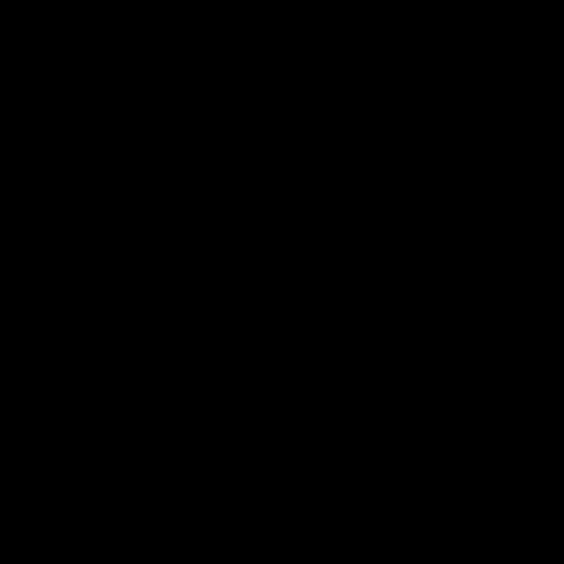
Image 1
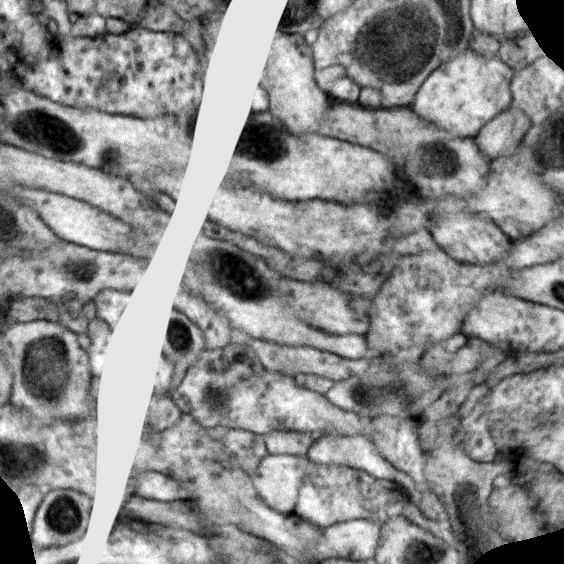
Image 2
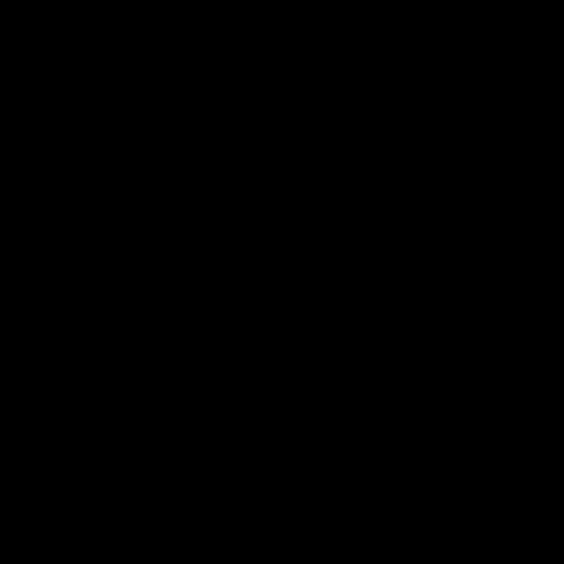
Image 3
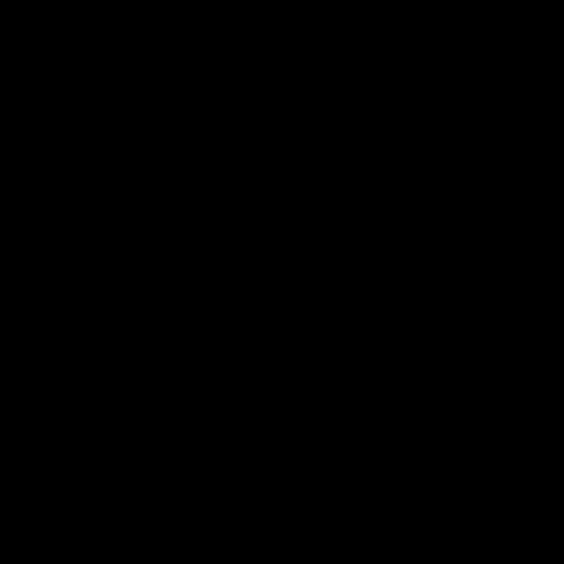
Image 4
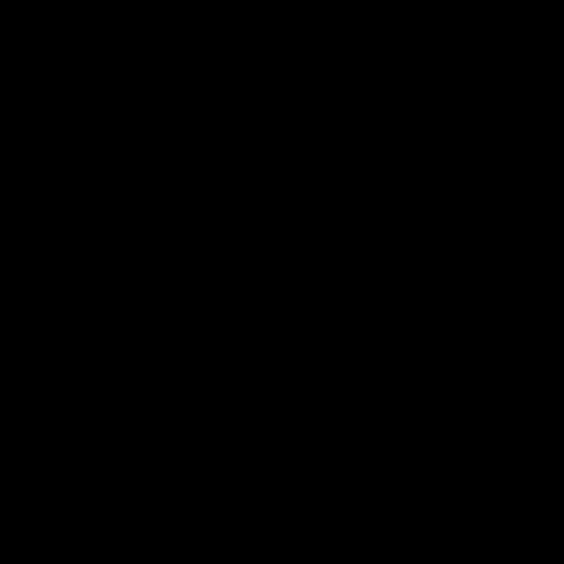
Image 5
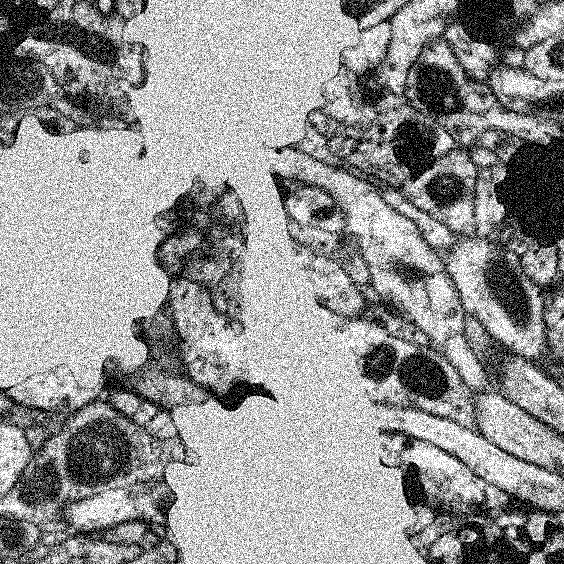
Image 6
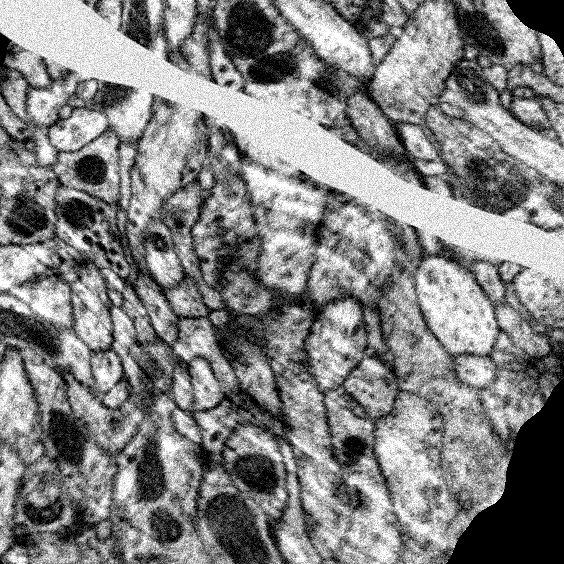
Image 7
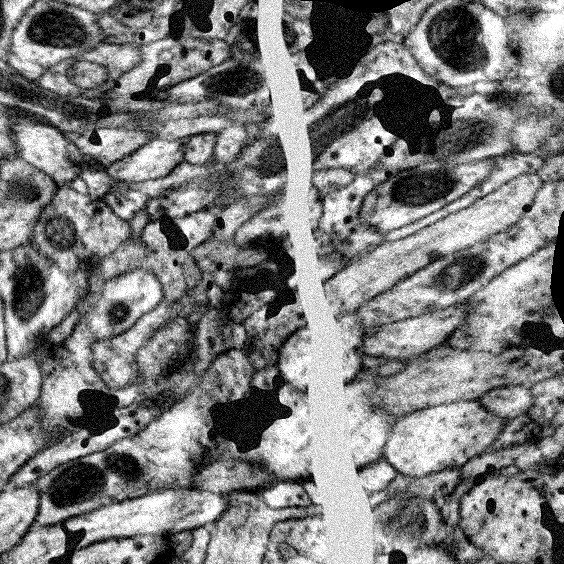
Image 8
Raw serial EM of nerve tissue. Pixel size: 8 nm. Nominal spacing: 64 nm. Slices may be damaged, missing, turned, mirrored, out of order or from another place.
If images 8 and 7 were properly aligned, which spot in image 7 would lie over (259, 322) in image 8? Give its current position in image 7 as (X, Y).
(273, 329)

